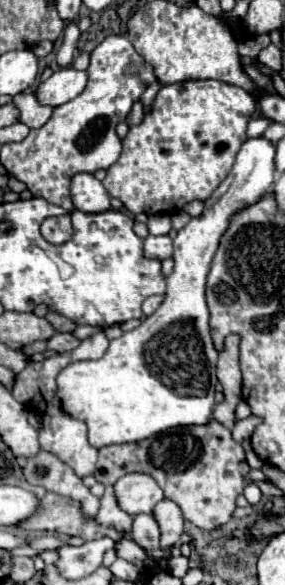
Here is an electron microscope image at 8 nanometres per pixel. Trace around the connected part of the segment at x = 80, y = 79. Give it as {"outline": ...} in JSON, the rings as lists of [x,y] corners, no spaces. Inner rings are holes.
{"outline":[[[71,66],[59,68],[49,80],[41,82],[35,90],[35,98],[43,106],[61,106],[73,98],[77,98],[87,84],[87,74],[77,72]]]}

